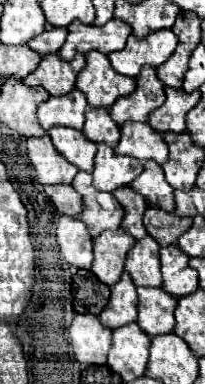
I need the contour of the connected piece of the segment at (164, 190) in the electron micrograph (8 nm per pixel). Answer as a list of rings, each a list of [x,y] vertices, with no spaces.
[[[143,161],[143,173],[137,179],[133,179],[133,183],[129,183],[129,187],[133,187],[133,191],[143,195],[149,205],[161,207],[165,211],[175,209],[173,187],[165,181],[161,165],[153,163],[153,161]]]

